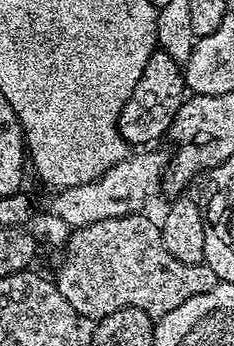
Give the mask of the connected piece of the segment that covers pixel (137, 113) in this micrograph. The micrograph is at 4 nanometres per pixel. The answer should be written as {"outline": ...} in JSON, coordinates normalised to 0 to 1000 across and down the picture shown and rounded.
{"outline":[[[667,145],[641,162],[632,185],[615,191],[615,205],[598,214],[577,257],[513,324],[504,373],[543,419],[568,425],[581,419],[590,422],[581,428],[598,428],[645,419],[632,413],[658,410],[692,393],[701,399],[722,384],[731,353],[791,286],[791,217],[778,211],[774,194],[735,176],[718,156]]]}

